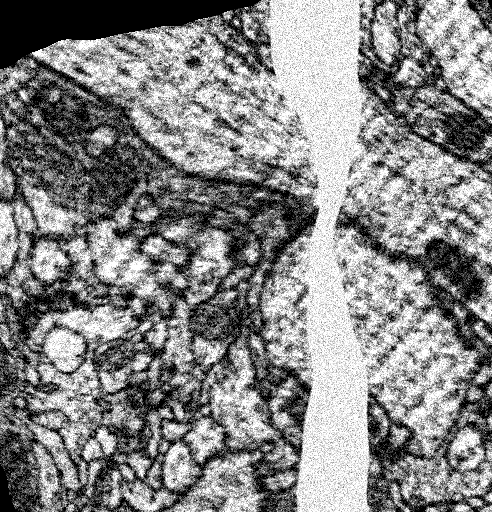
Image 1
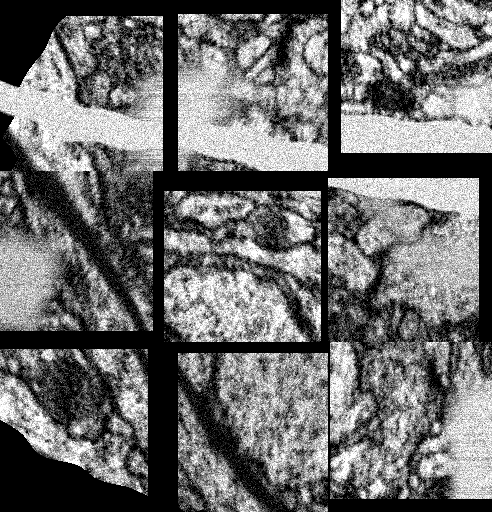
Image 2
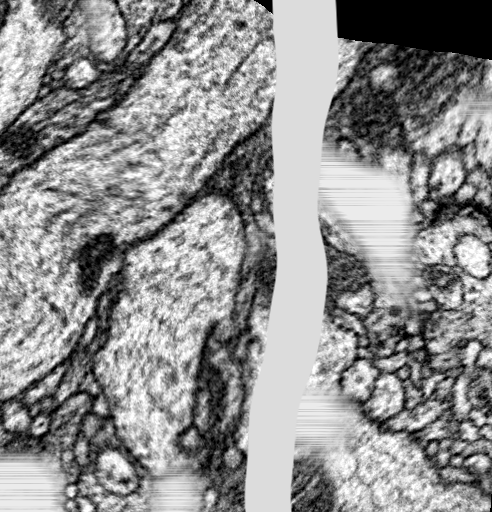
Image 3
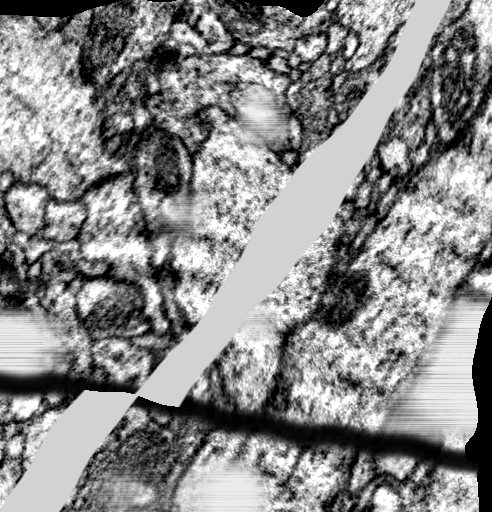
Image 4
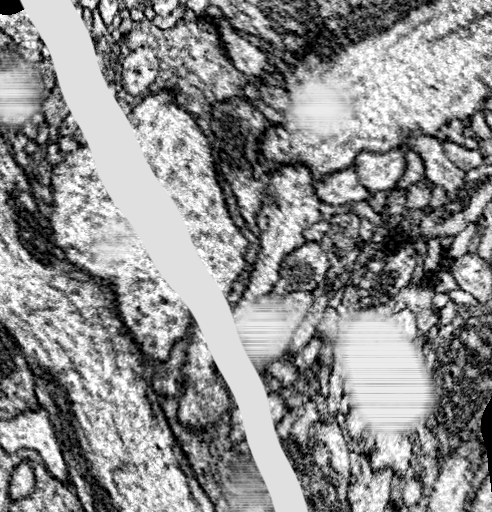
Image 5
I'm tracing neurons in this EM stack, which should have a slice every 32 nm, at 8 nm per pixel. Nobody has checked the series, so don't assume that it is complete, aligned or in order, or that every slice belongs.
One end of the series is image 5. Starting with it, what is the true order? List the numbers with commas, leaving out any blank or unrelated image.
5, 2, 4, 1, 3

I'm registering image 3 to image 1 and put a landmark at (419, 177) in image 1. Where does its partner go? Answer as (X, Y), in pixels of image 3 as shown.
(91, 174)

